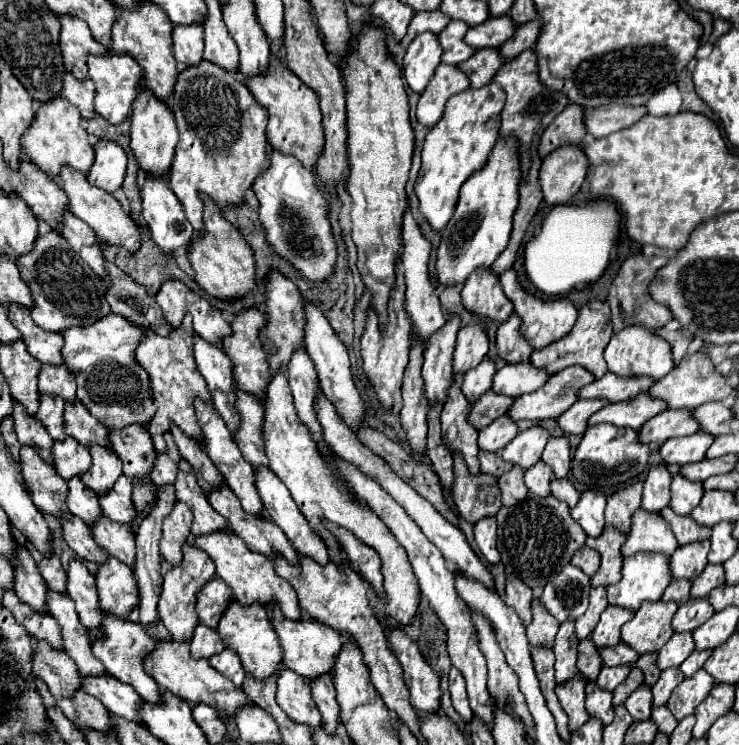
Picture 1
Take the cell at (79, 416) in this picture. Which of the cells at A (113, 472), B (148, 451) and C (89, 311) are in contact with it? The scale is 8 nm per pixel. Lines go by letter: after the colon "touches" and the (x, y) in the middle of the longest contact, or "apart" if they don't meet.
A: touches (99, 444)
B: touches (107, 438)
C: apart

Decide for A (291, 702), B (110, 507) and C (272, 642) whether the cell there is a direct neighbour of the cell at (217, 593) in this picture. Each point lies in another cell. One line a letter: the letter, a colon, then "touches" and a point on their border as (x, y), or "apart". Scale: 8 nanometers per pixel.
A: apart
B: apart
C: touches (222, 613)

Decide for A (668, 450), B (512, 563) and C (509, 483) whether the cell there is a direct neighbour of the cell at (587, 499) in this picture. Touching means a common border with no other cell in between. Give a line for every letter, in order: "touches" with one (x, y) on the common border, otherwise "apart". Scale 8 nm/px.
A: apart
B: touches (577, 523)
C: apart

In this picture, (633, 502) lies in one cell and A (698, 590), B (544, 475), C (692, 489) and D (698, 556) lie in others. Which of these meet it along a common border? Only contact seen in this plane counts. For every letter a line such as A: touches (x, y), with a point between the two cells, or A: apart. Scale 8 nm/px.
A: apart
B: apart
C: apart
D: apart

